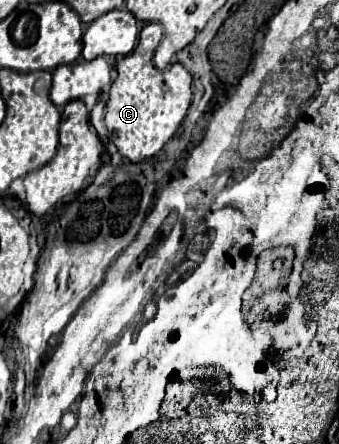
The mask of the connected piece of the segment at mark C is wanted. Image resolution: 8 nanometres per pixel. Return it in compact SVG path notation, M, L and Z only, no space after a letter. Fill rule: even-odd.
M144 23L132 55L124 55L118 61L118 75L110 87L106 127L112 143L132 163L156 155L166 145L166 141L176 133L178 125L186 117L188 105L192 101L192 75L184 69L184 65L172 63L166 69L158 69L152 63L152 55L160 39L162 27L158 23Z

